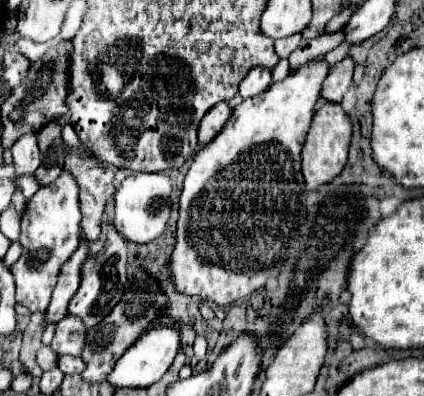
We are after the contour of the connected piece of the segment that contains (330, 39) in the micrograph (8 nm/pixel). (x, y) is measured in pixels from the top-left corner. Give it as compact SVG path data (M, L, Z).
M334 33L334 35L320 35L316 39L304 39L300 43L300 47L288 57L290 61L290 71L300 69L302 65L324 57L328 51L332 51L334 47L338 47L340 43L344 43L344 33Z

